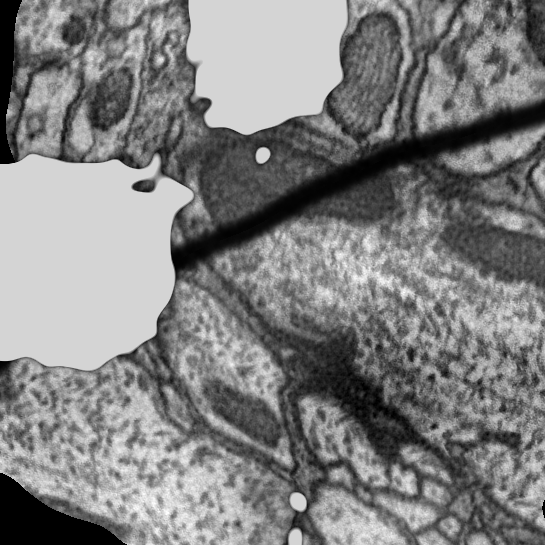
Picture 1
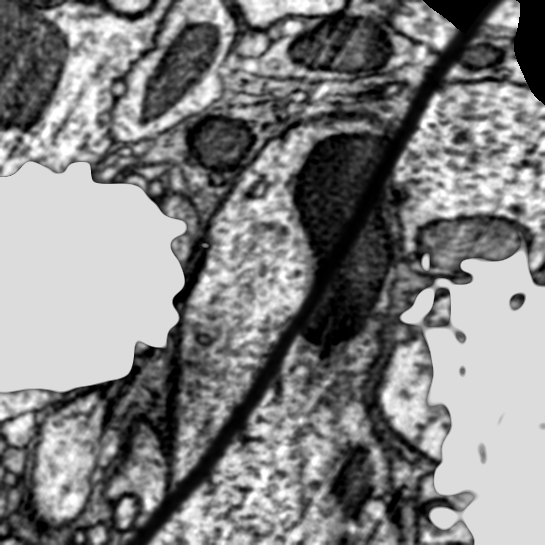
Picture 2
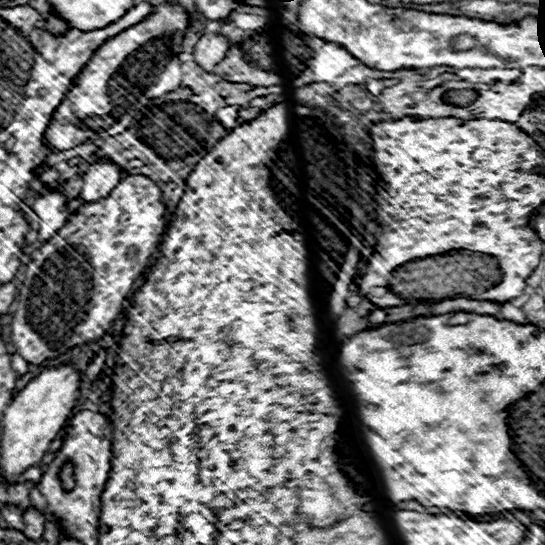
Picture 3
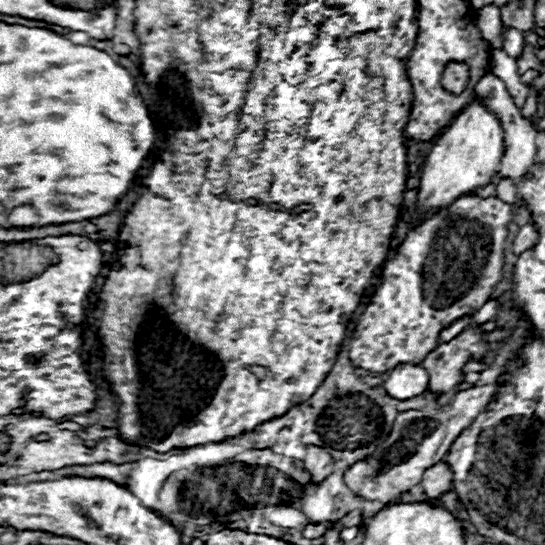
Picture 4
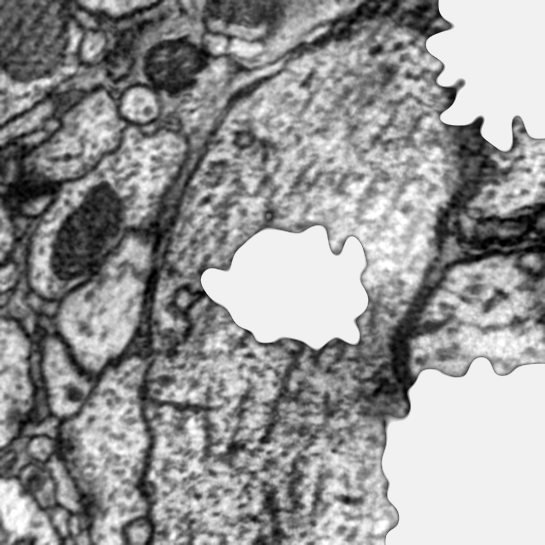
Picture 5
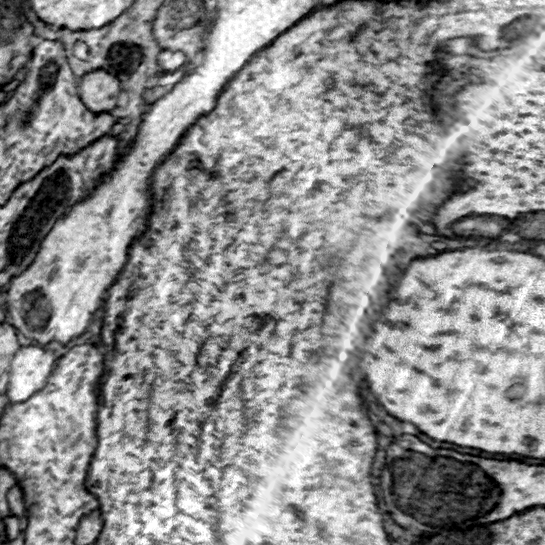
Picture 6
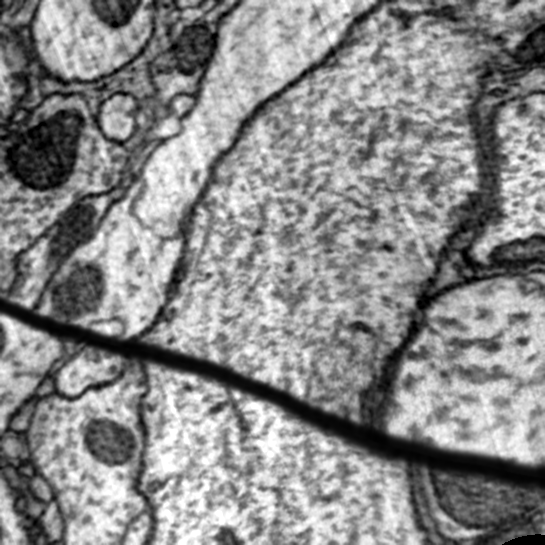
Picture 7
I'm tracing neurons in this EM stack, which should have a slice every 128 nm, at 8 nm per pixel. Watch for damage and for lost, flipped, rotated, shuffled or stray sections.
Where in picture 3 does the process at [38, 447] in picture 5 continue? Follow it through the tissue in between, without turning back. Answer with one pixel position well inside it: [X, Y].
[9, 513]

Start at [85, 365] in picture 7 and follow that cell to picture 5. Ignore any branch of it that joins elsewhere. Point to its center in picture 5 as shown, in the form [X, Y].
[68, 388]

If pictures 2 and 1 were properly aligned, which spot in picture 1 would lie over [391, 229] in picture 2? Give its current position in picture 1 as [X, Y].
[332, 130]

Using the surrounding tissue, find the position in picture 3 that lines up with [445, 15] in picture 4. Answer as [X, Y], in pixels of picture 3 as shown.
[73, 532]

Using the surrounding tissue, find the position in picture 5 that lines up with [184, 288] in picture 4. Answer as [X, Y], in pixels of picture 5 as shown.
[363, 200]

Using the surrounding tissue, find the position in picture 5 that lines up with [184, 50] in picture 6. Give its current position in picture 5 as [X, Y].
[222, 50]

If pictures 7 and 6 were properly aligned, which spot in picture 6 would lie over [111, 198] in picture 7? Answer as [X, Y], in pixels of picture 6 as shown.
[91, 161]

